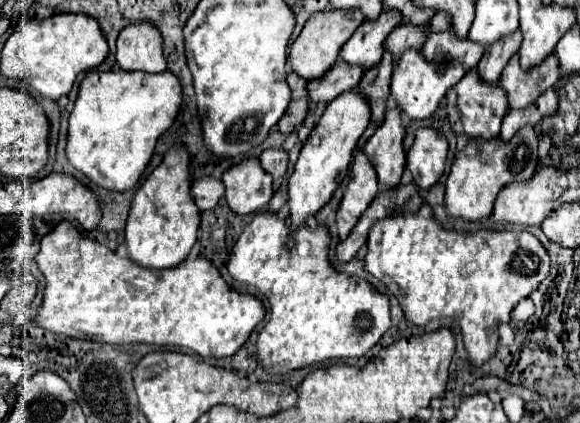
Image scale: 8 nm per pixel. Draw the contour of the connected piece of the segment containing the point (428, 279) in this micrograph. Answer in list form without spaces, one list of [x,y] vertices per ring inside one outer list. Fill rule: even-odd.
[[[428,205],[414,215],[392,215],[382,223],[376,223],[368,235],[364,267],[370,275],[386,283],[390,293],[400,301],[400,307],[406,315],[406,321],[412,325],[428,325],[436,319],[458,319],[464,347],[472,367],[482,367],[498,345],[498,325],[510,321],[512,309],[522,297],[528,297],[540,281],[546,279],[550,263],[548,253],[540,241],[528,231],[504,231],[504,233],[450,233],[438,227],[432,219]]]

